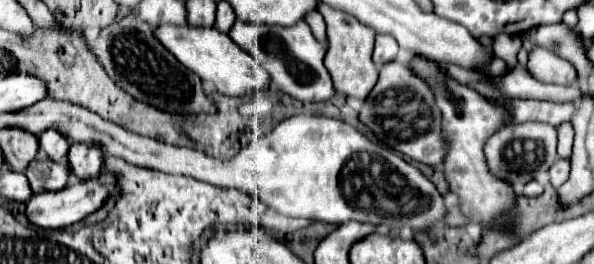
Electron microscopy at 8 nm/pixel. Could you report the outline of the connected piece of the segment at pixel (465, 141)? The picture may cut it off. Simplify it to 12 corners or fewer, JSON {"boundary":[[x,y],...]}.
{"boundary":[[411,61],[443,113],[443,167],[461,211],[485,231],[513,207],[515,189],[493,177],[483,145],[507,111]]}

